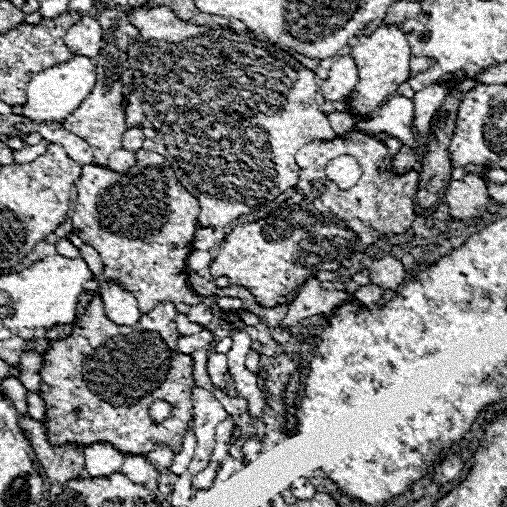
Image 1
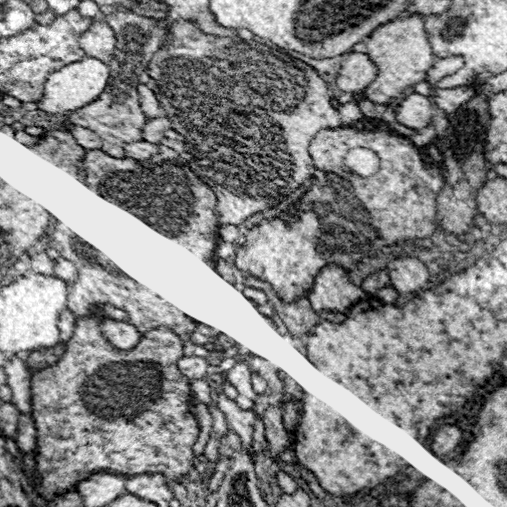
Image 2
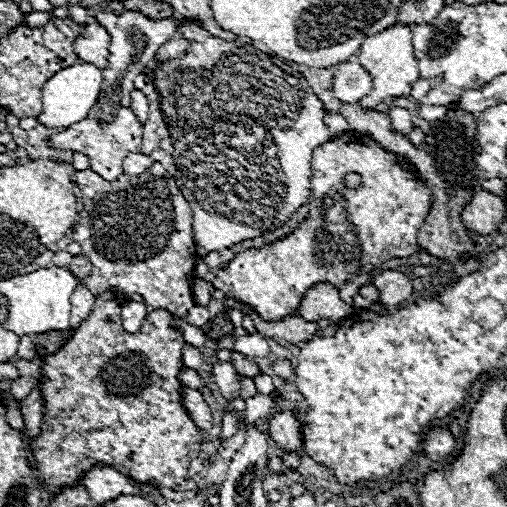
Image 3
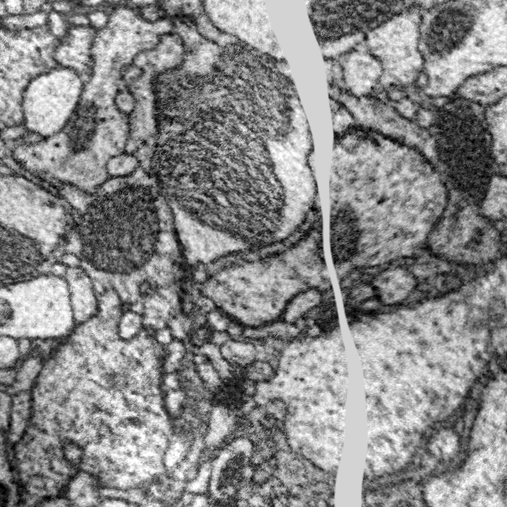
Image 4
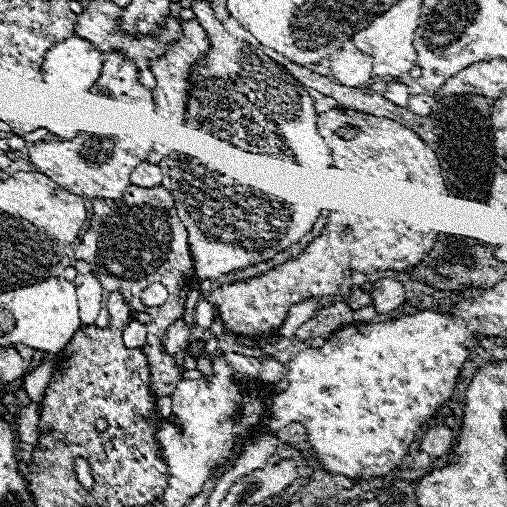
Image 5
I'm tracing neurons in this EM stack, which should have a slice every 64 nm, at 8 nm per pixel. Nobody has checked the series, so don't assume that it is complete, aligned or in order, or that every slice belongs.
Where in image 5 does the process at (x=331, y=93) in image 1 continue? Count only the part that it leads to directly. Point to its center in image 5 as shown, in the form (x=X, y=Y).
(x=351, y=68)

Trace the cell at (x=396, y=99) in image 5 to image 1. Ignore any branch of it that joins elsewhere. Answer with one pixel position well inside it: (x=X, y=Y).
(x=396, y=116)

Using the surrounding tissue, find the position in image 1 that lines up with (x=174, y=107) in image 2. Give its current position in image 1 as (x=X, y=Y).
(x=158, y=103)

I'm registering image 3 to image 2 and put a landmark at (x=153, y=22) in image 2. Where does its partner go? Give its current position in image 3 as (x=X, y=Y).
(x=148, y=23)

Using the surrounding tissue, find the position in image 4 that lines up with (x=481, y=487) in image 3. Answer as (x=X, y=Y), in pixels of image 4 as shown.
(x=486, y=497)

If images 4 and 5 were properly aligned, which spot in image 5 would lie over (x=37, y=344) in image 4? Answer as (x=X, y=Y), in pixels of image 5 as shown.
(x=43, y=354)

